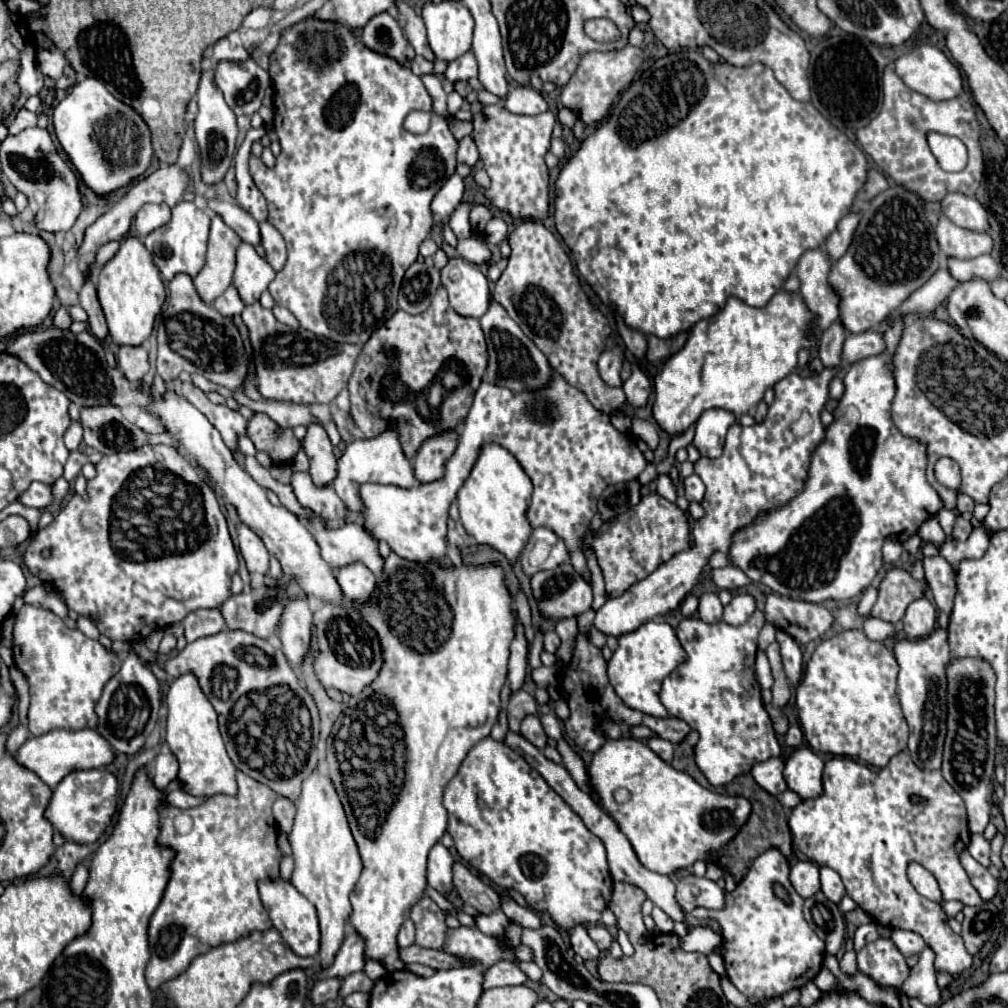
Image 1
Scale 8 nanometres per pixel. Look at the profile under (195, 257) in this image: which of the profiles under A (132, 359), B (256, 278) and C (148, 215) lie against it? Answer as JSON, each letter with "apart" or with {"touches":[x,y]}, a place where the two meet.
{"A":"apart","B":"apart","C":{"touches":[161,225]}}

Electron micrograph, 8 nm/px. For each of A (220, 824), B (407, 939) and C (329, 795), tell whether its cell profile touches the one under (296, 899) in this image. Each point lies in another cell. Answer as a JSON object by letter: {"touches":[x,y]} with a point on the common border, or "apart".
{"A":{"touches":[261,899]},"B":"apart","C":{"touches":[315,910]}}

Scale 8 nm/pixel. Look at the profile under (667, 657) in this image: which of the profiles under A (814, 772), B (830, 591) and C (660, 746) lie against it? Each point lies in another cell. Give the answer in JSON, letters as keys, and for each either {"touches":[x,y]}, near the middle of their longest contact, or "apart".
{"A":"apart","B":"apart","C":"apart"}

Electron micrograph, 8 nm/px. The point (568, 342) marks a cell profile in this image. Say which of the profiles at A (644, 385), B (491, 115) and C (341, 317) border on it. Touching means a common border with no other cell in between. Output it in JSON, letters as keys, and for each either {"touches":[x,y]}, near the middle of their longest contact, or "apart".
{"A":{"touches":[625,397]},"B":{"touches":[533,218]},"C":"apart"}

